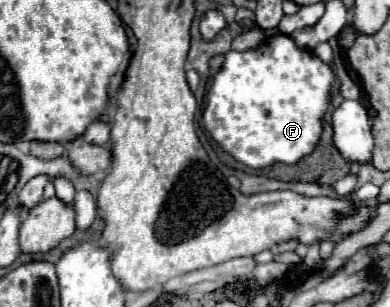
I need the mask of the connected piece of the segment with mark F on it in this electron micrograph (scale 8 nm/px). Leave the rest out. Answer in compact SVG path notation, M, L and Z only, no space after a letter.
M271 35L255 49L229 51L223 69L213 75L207 91L207 107L203 111L203 125L217 141L217 145L251 169L265 169L273 163L295 165L309 155L323 131L325 113L331 105L331 89L335 83L333 69L323 63L313 51L299 47L289 35Z

